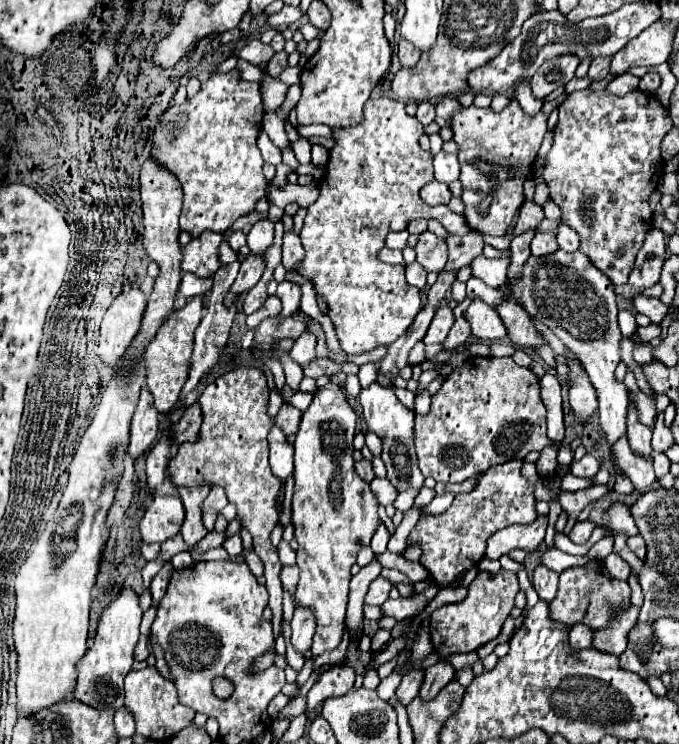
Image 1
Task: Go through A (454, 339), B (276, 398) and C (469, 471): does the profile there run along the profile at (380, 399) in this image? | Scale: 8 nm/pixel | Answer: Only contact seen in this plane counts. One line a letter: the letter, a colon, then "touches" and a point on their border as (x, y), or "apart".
A: apart
B: apart
C: touches (415, 449)

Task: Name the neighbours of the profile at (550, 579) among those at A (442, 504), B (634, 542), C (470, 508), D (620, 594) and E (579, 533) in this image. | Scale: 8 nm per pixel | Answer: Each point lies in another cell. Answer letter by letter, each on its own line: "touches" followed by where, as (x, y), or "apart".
A: apart
B: apart
C: apart
D: touches (557, 588)
E: apart

